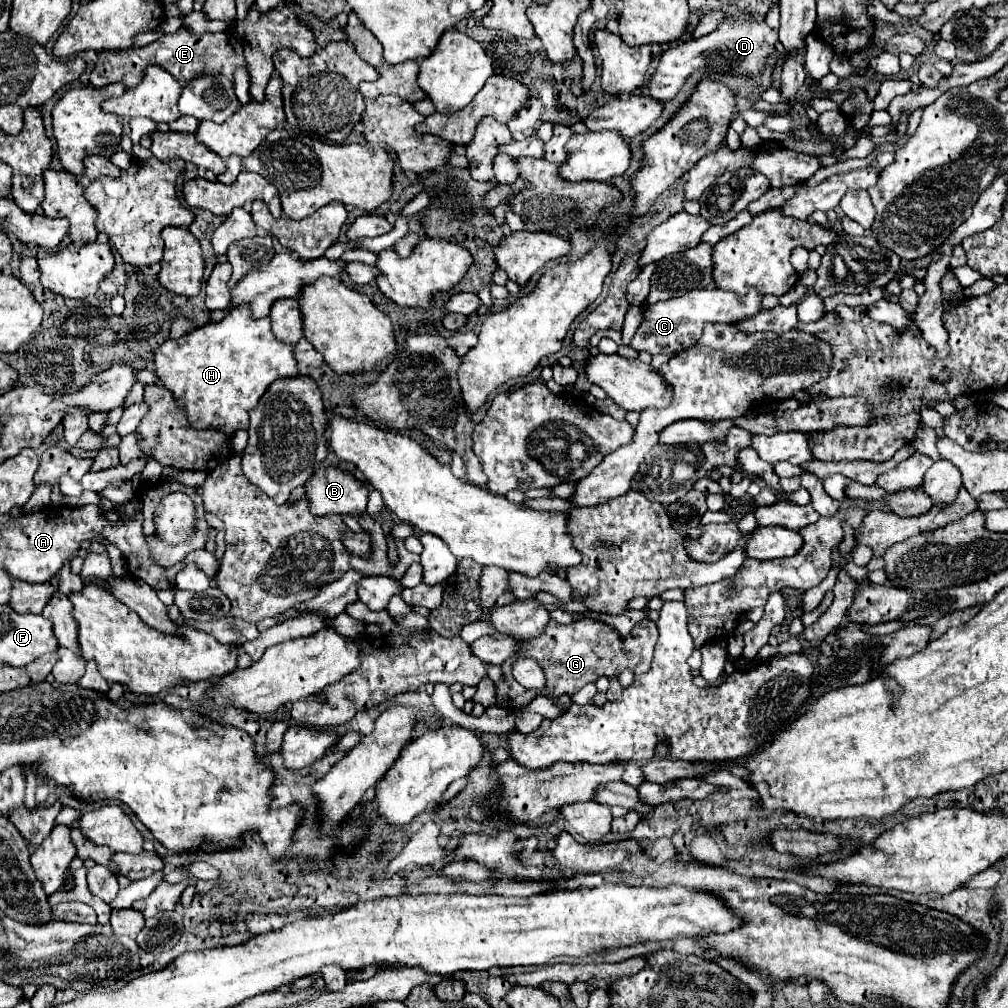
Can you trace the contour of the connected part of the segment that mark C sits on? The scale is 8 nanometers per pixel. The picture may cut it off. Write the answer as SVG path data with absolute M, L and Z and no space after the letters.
M695 289L687 291L683 297L657 301L653 305L643 307L643 319L637 329L637 333L631 339L631 347L635 351L647 351L651 355L655 353L679 353L687 347L693 347L701 333L703 323L733 323L747 317L753 317L761 307L761 297L755 289L749 291L745 299L737 299L731 291L721 289Z

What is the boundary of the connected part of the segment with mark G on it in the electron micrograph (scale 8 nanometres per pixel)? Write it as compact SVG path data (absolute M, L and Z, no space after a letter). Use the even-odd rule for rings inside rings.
M649 617L639 621L627 637L621 637L615 627L605 625L601 621L593 621L593 619L579 619L569 625L561 625L555 619L551 619L551 623L547 623L547 631L543 631L541 635L541 641L537 637L537 645L533 639L527 643L521 643L521 649L529 651L529 657L537 659L547 675L545 693L541 689L531 689L531 691L525 687L521 689L521 685L517 685L517 681L513 679L511 669L509 667L505 669L505 661L503 661L503 679L495 683L497 705L505 707L505 679L509 679L511 683L509 695L513 699L509 699L509 703L527 705L537 695L547 695L547 697L575 695L581 687L585 687L587 683L595 683L599 677L615 679L623 669L633 669L633 673L647 673L653 659L653 647L655 647L657 637L659 637L657 625Z

